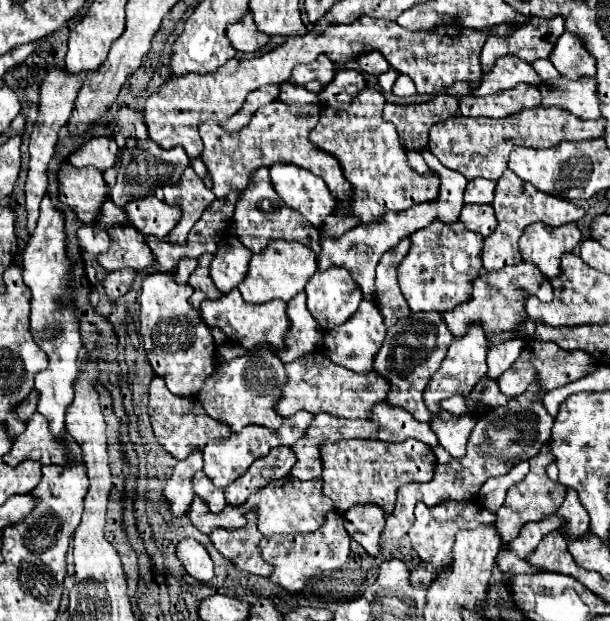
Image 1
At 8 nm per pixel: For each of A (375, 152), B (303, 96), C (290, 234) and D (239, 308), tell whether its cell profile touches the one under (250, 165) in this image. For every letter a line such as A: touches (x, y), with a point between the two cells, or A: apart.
A: touches (333, 156)
B: touches (296, 104)
C: touches (252, 176)
D: apart

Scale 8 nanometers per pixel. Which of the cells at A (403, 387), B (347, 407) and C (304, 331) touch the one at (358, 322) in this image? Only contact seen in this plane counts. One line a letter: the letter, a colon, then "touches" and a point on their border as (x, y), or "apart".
A: touches (379, 349)
B: touches (343, 365)
C: touches (321, 341)

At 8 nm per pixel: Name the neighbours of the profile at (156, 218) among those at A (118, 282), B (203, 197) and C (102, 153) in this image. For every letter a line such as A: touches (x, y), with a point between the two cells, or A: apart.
A: apart
B: touches (180, 216)
C: apart

